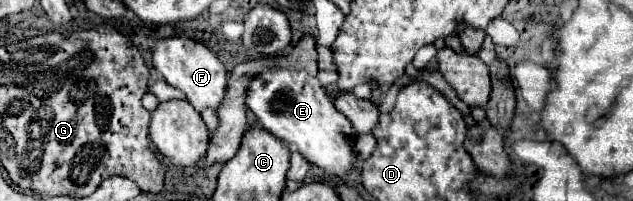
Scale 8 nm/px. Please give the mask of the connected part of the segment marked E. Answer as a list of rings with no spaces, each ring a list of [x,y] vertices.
[[[287,70],[261,72],[249,84],[247,106],[265,130],[303,154],[309,164],[341,180],[353,174],[355,130],[351,128],[349,118],[335,108],[333,100],[327,96],[317,78]]]

